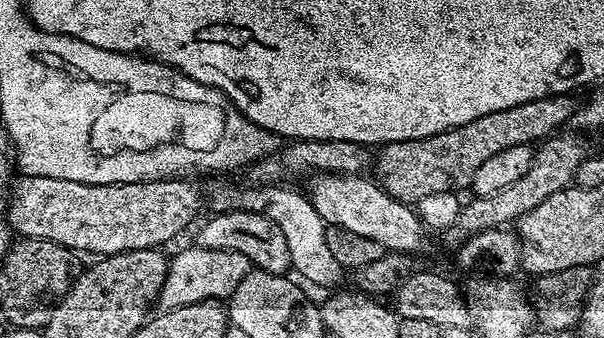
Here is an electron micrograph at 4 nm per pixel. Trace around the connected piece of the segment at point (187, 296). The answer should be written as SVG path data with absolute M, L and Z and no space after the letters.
M186 248L183 252L171 255L166 269L166 281L160 293L163 309L188 306L192 302L205 300L225 301L233 296L240 282L251 271L252 265L244 254L231 252L228 248Z

